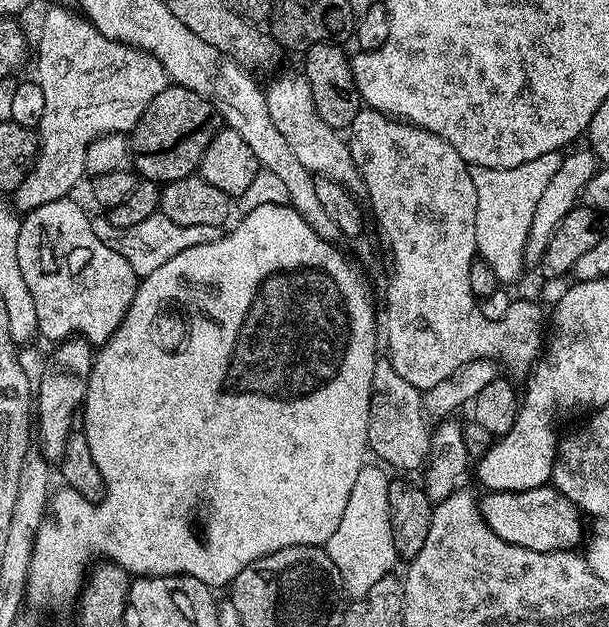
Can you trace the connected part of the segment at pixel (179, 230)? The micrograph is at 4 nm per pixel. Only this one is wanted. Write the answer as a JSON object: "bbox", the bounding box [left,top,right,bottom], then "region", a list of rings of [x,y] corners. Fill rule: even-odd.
{"bbox":[90,213,219,279],"region":[[[156,213],[147,216],[147,220],[134,224],[131,228],[115,228],[109,222],[108,217],[90,217],[91,228],[95,228],[95,236],[99,236],[100,242],[107,244],[123,260],[127,260],[130,271],[136,274],[138,279],[145,278],[155,268],[167,264],[171,256],[179,256],[179,252],[187,252],[187,248],[195,248],[199,244],[214,242],[219,236],[216,226],[188,226],[187,224],[175,224],[166,214]]]}

